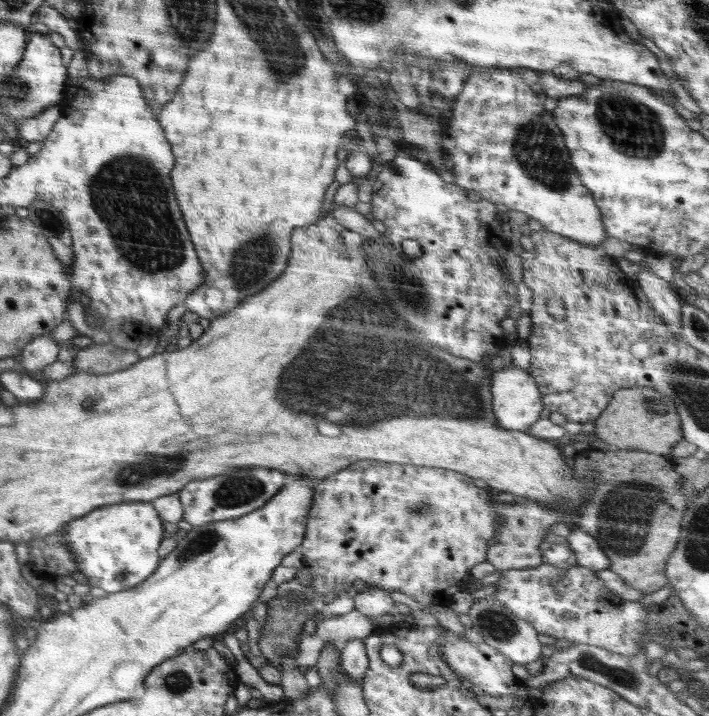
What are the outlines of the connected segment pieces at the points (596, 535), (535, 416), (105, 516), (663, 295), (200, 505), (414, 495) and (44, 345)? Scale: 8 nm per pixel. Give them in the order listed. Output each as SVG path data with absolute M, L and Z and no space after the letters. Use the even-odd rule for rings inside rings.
M591 447L586 448L583 451L579 451L574 456L574 468L575 476L581 476L583 478L583 474L589 474L589 472L593 472L593 474L597 474L597 480L595 481L596 487L593 489L592 494L588 496L588 502L586 502L586 506L582 508L582 516L578 516L578 527L580 529L588 532L590 536L599 544L602 552L606 556L608 556L608 560L610 560L610 570L612 572L616 572L619 577L622 578L624 584L629 586L630 588L636 589L645 595L656 592L660 589L663 589L667 586L668 580L666 576L666 561L668 561L668 557L670 557L670 553L674 551L674 547L678 544L678 539L680 538L680 522L682 522L682 516L684 516L684 510L686 510L686 506L688 506L689 501L686 499L686 496L681 494L681 477L679 473L676 473L673 470L673 462L672 457L664 457L661 455L656 455L650 452L645 451L627 451L627 450L619 450L618 448L609 448L606 452L599 451L598 449L594 449Z
M514 364L494 371L490 391L496 422L504 430L526 431L540 418L540 412L543 409L542 394L528 371Z
M128 501L96 508L66 525L64 541L70 543L76 555L78 572L88 577L91 588L117 593L147 580L161 561L158 547L164 538L164 521L154 509L152 501ZM122 576L122 580L118 577Z
M641 269L638 273L638 286L648 298L649 309L662 317L670 333L681 335L683 300L675 291L674 286L664 281L650 270Z
M270 467L232 468L231 472L225 474L206 480L194 480L177 494L183 507L183 520L194 528L246 516L258 508L263 508L264 504L283 488L285 480L284 473Z
M360 460L355 464L349 465L341 472L328 476L315 487L314 500L309 513L309 520L304 532L304 538L298 550L303 556L303 564L312 574L312 584L310 590L321 596L322 600L327 601L331 597L352 593L356 580L364 581L372 588L383 589L389 593L399 591L410 596L414 601L422 605L445 604L450 605L453 597L461 594L462 582L466 576L471 577L470 570L478 564L486 561L486 554L489 548L488 540L493 539L496 534L496 527L501 522L499 511L503 504L494 499L494 496L478 486L474 486L473 479L460 472L446 470L445 468L416 467L410 464L384 463L374 460Z
M49 333L40 335L23 347L20 355L20 366L26 374L40 374L48 364L58 360L60 346L51 339Z

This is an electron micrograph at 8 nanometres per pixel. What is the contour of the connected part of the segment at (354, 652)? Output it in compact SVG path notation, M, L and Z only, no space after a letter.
M364 639L349 640L341 649L340 669L348 677L348 681L362 684L365 672L369 667L369 658L364 648Z

